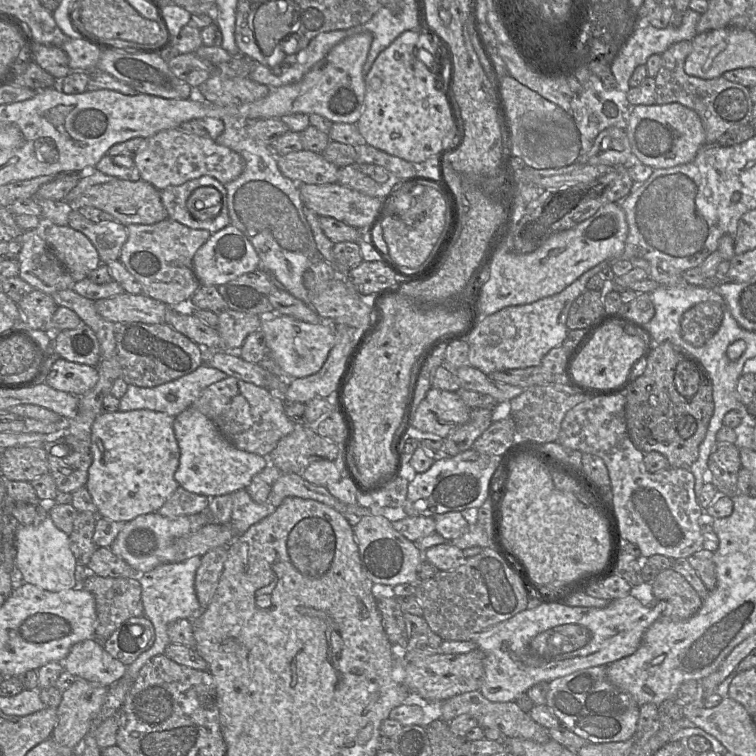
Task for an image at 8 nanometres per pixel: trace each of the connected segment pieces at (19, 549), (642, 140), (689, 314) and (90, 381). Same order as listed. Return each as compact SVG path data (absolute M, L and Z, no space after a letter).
M48 516L37 526L19 525L15 534L16 568L22 574L23 582L33 584L51 592L60 592L77 587L75 568L77 565L69 545L69 535L59 530Z
M680 103L634 106L626 133L634 160L653 169L671 168L689 163L706 144L705 130L699 115Z
M703 301L686 310L681 318L681 337L694 347L705 345L719 330L723 312L718 303Z
M59 358L53 364L45 383L55 390L81 397L90 391L98 380L99 374L96 366Z

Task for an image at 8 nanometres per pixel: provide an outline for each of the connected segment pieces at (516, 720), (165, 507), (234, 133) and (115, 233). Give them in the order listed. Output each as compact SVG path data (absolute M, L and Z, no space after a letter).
M473 690L455 695L442 702L441 719L450 722L461 714L470 714L476 718L482 728L496 729L501 732L503 738L519 737L532 740L537 743L547 743L551 736L548 729L535 722L529 715L521 710L515 701L492 702L486 699L479 690Z
M179 486L157 512L168 518L195 515L207 511L210 499Z
M227 125L215 142L235 151L245 161L242 174L224 185L231 225L252 243L261 260L261 268L276 278L280 287L309 304L310 292L304 286L303 273L312 260L321 256L304 214L298 184L281 173L274 152L269 147L256 143L244 130Z
M73 210L68 219L68 226L84 234L98 252L102 264L118 260L128 234L126 226L116 220L93 223L77 210Z

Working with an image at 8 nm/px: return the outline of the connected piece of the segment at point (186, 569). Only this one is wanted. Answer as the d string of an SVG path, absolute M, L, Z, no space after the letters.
M194 556L182 562L164 563L146 573L139 574L144 616L154 626L155 640L149 649L142 652L132 664L127 666L128 670L137 671L149 659L165 652L165 648L171 643L167 633L170 623L184 618L191 620L202 611L194 587L195 574L200 563L201 556Z

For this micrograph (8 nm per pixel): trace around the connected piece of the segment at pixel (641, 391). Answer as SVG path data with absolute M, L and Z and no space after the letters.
M671 342L659 343L625 397L627 432L634 446L643 453L657 451L663 454L670 468L690 470L699 456L700 445L706 437L714 413L712 380L700 361Z

